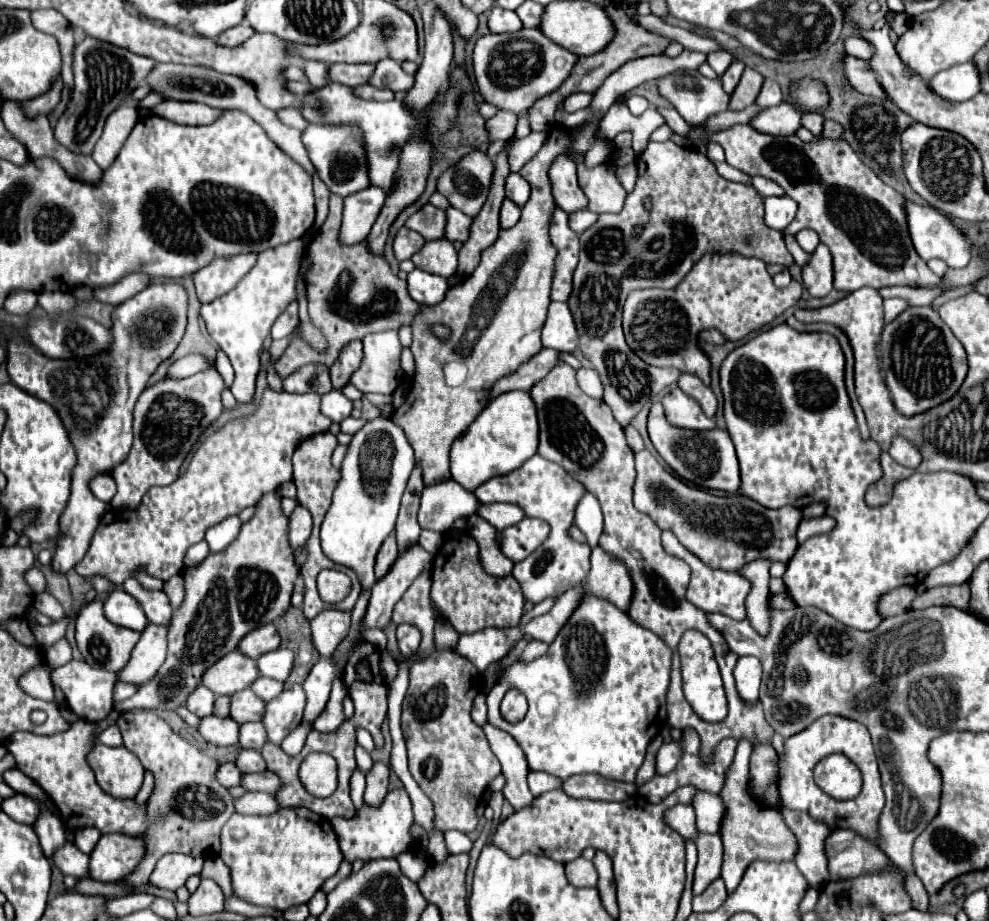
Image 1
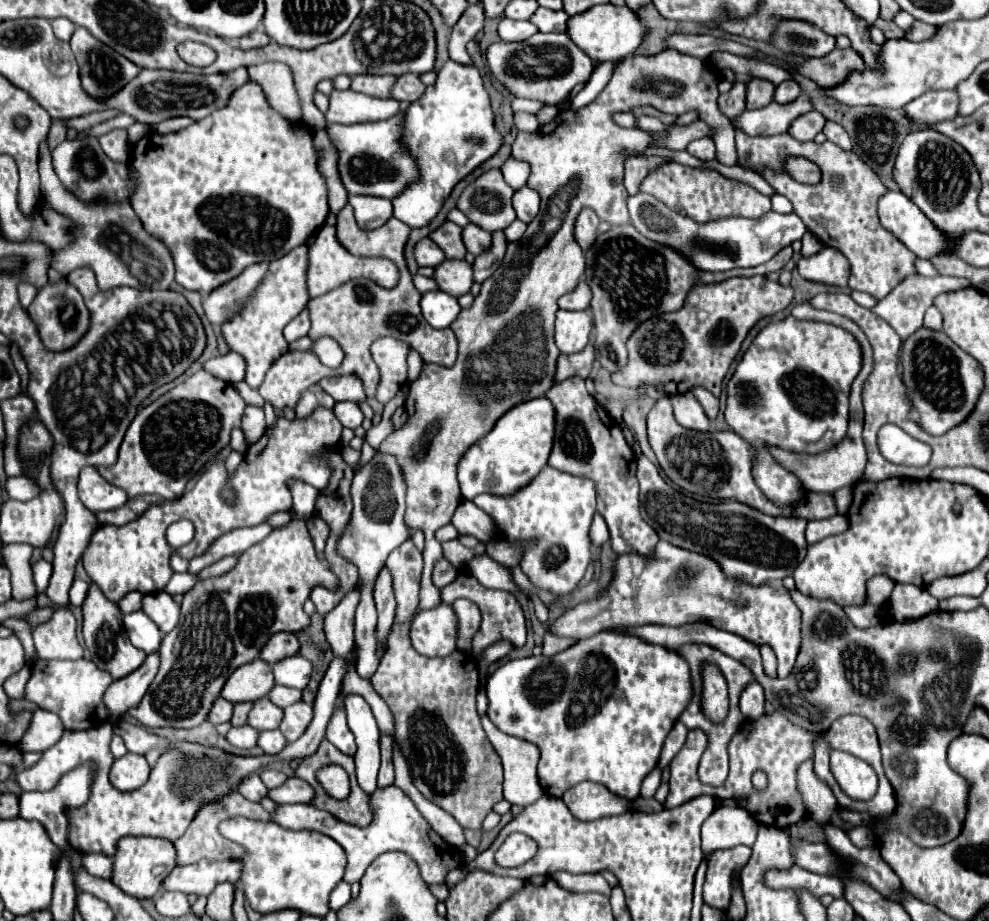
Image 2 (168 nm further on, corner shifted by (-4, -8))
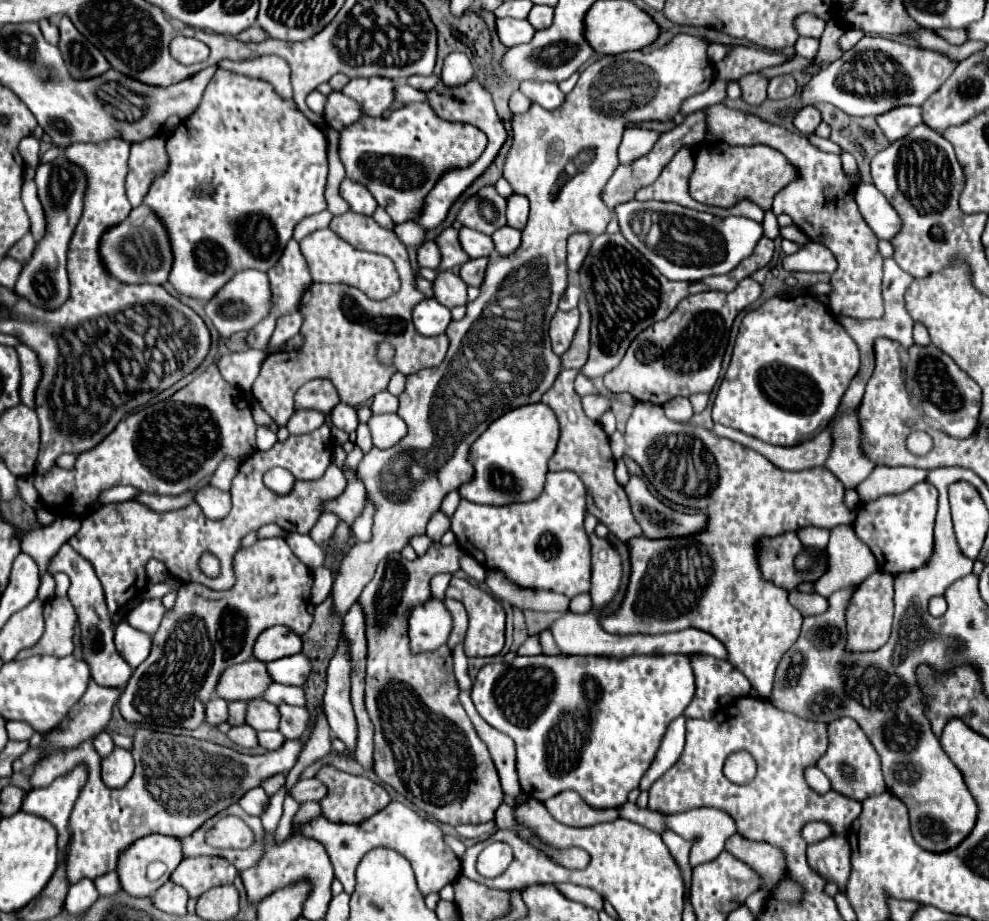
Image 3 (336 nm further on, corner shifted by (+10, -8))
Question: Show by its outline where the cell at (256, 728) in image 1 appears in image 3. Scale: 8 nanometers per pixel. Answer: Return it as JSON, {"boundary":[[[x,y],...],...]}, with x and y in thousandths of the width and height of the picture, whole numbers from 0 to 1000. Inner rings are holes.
{"boundary":[[[281,793],[261,795],[261,803],[263,803],[263,810],[269,812],[269,814],[281,814],[289,806],[289,801]]]}

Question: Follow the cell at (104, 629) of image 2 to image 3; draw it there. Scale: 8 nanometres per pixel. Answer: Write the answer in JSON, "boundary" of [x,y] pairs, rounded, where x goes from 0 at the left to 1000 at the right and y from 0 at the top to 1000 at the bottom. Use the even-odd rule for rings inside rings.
{"boundary":[[[65,591],[61,595],[61,599],[55,604],[53,612],[51,612],[51,621],[67,621],[71,628],[71,638],[69,638],[69,649],[73,651],[77,664],[79,664],[79,673],[81,673],[81,684],[83,684],[83,701],[85,701],[85,717],[91,723],[93,736],[107,747],[125,747],[127,740],[133,734],[133,725],[129,723],[129,719],[117,708],[115,701],[115,680],[111,675],[111,664],[107,660],[105,654],[105,643],[103,643],[103,634],[93,617],[93,612],[89,608],[85,608],[83,604],[79,604],[79,599],[75,599],[75,595],[71,595],[71,591]]]}

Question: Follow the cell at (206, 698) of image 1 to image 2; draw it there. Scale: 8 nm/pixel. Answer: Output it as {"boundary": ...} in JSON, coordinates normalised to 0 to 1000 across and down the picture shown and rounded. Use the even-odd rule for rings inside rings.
{"boundary":[[[218,758],[218,764],[214,767],[214,773],[210,773],[210,784],[212,786],[224,786],[231,784],[235,777],[235,762],[226,760],[226,758]]]}

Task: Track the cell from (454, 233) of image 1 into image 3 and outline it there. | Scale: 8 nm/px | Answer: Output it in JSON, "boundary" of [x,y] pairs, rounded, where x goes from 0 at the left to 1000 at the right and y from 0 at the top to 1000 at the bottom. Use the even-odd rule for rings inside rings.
{"boundary":[[[477,248],[465,250],[465,265],[475,280],[487,280],[487,278],[495,280],[499,274],[497,258],[493,254],[487,254],[487,252],[477,250]]]}

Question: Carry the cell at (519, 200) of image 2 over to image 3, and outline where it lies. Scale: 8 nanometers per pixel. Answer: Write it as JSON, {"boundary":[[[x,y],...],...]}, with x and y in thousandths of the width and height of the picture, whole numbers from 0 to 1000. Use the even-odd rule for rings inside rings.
{"boundary":[[[518,211],[514,215],[512,237],[514,237],[514,245],[528,250],[532,245],[532,239],[534,239],[534,217],[526,211]]]}

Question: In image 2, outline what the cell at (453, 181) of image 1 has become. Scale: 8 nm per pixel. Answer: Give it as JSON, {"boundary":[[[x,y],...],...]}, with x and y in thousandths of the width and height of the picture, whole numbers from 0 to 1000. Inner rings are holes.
{"boundary":[[[493,185],[467,206],[461,226],[493,252],[510,250],[522,237],[516,217],[518,211],[520,206],[512,200],[508,187]]]}

